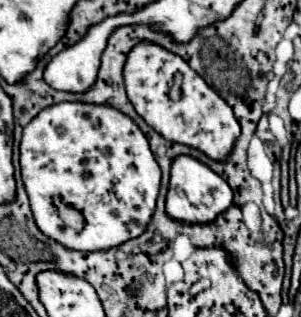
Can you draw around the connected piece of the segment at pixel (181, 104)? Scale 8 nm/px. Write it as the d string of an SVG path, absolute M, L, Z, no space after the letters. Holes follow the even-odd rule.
M142 40L128 52L124 64L124 84L128 100L134 104L136 112L152 128L156 128L156 132L172 142L188 144L214 160L224 160L232 150L236 136L240 136L240 124L234 118L232 108L218 96L218 92L214 92L178 54L172 54L154 42ZM176 72L182 74L182 96L174 102L168 98L168 88Z

